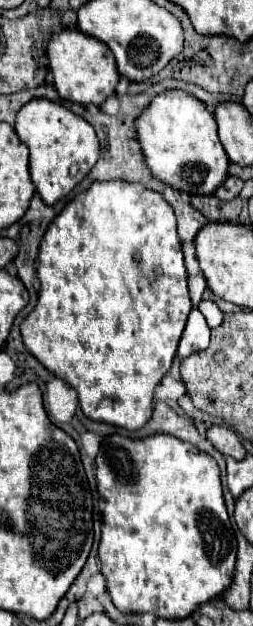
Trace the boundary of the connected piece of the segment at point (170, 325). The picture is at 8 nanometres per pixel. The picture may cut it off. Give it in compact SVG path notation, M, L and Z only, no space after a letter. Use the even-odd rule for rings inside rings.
M93 182L49 224L39 246L37 278L41 282L37 306L21 322L25 348L77 390L85 416L127 430L141 428L151 416L155 386L171 368L191 312L173 208L143 184Z

